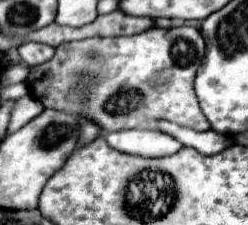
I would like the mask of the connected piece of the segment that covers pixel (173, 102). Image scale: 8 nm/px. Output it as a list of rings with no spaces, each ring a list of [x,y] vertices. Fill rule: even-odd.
[[[150,28],[134,36],[116,38],[86,38],[66,42],[56,48],[56,54],[38,66],[30,66],[26,84],[30,94],[44,104],[44,108],[64,110],[82,120],[90,120],[102,128],[102,134],[138,128],[152,120],[168,120],[198,132],[210,130],[208,120],[200,112],[194,94],[194,76],[204,58],[204,38],[200,30],[182,28]],[[98,52],[96,60],[88,60]],[[90,70],[98,74],[96,84],[88,92],[72,94],[72,76]]]

